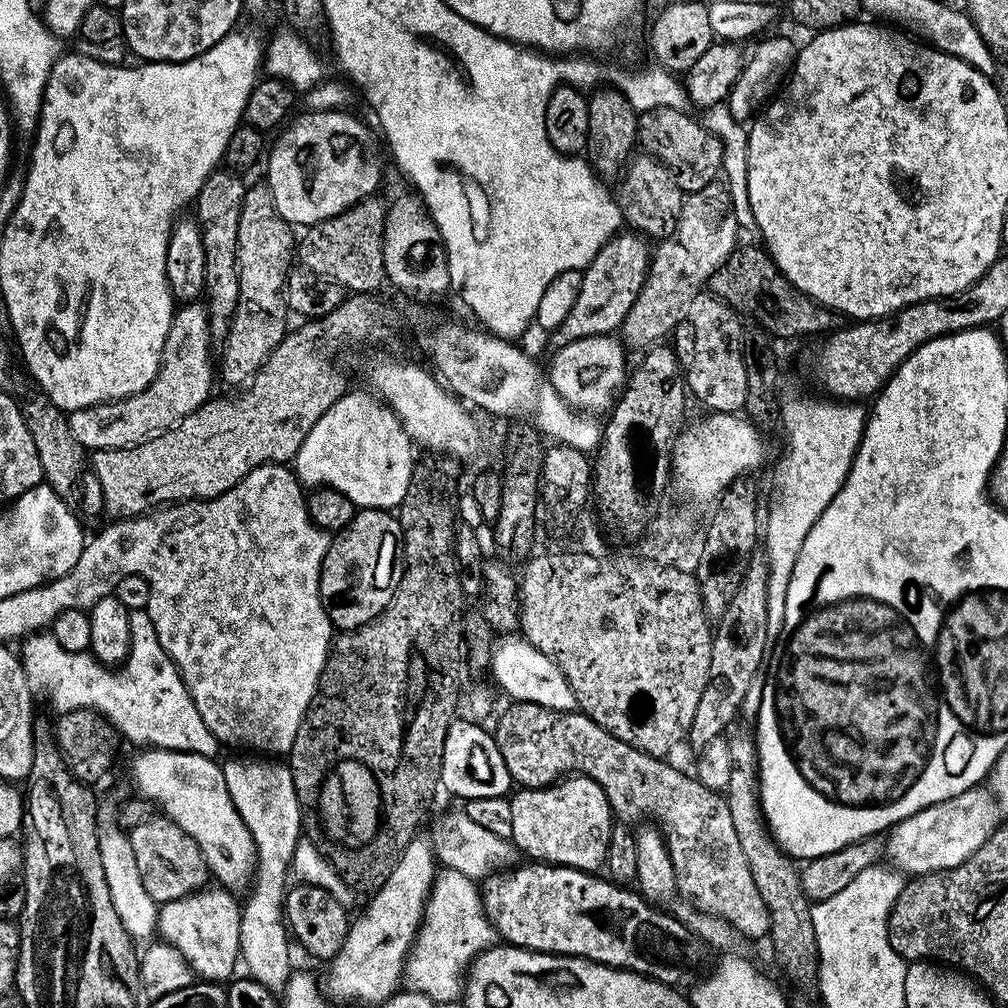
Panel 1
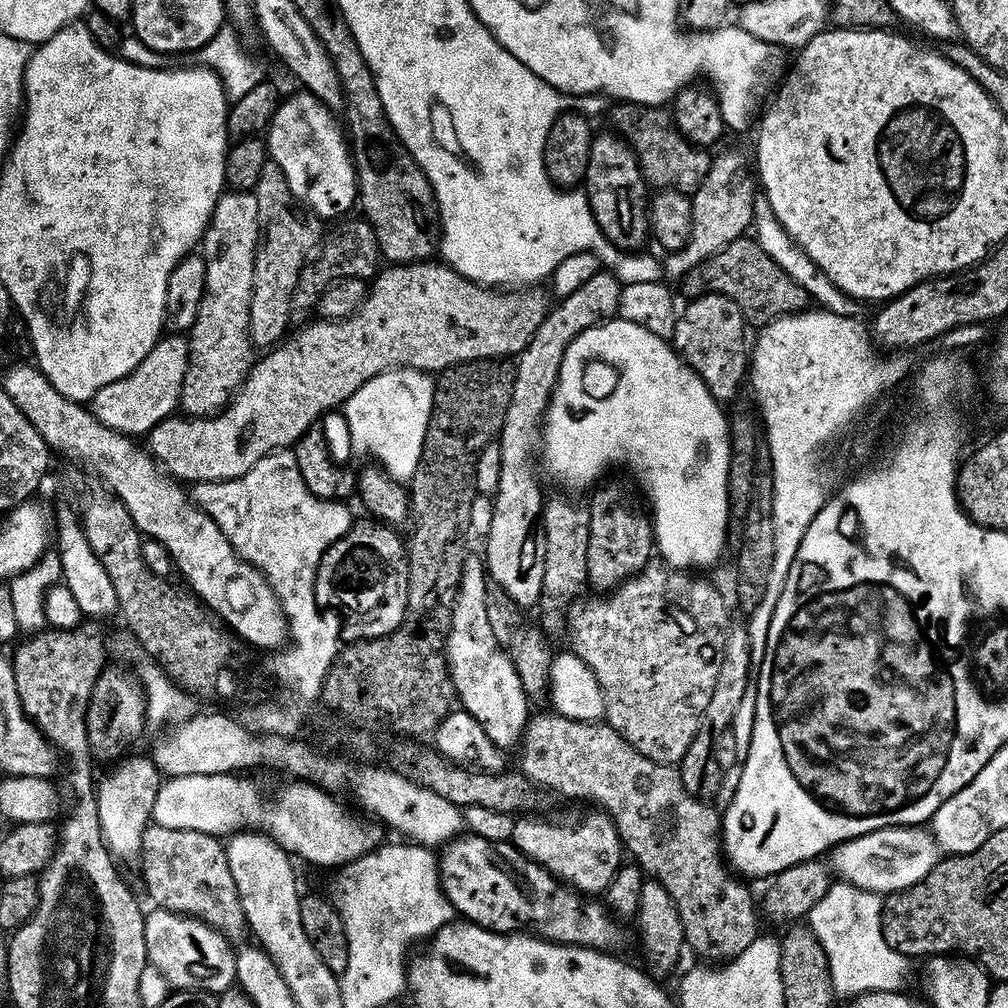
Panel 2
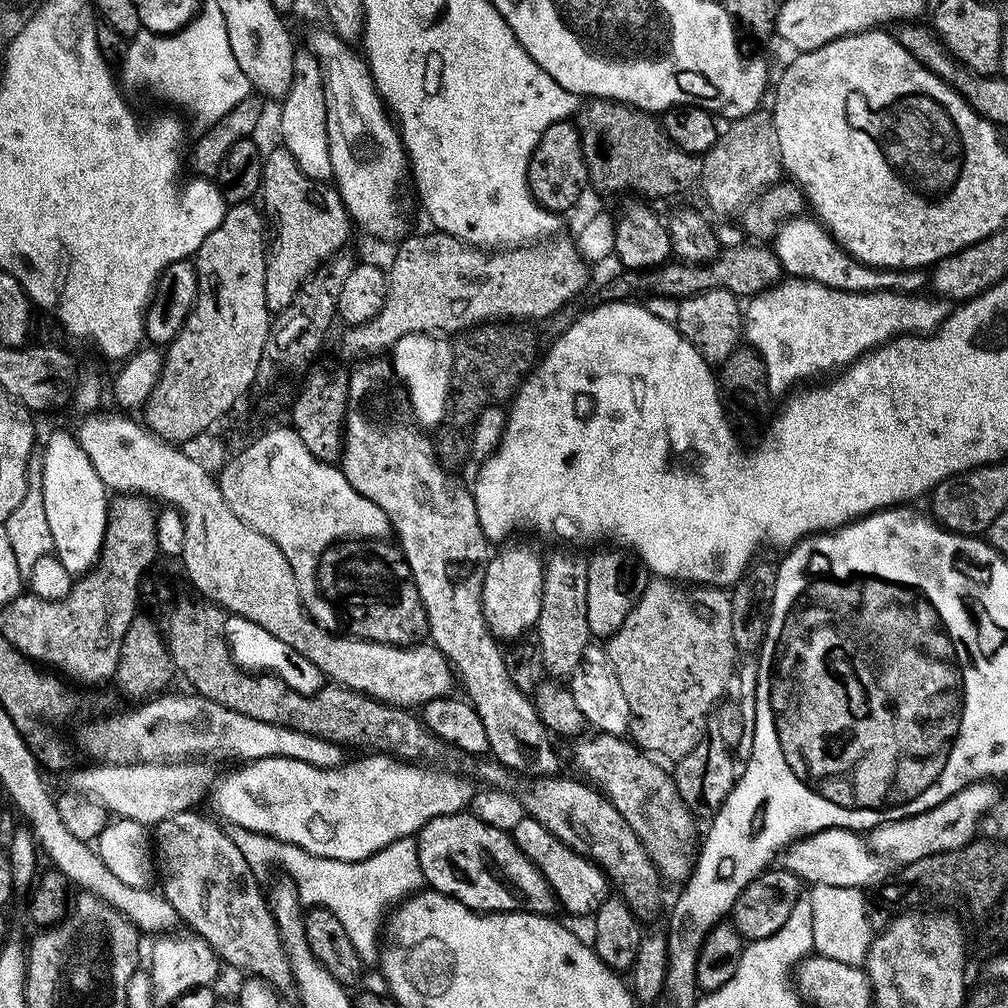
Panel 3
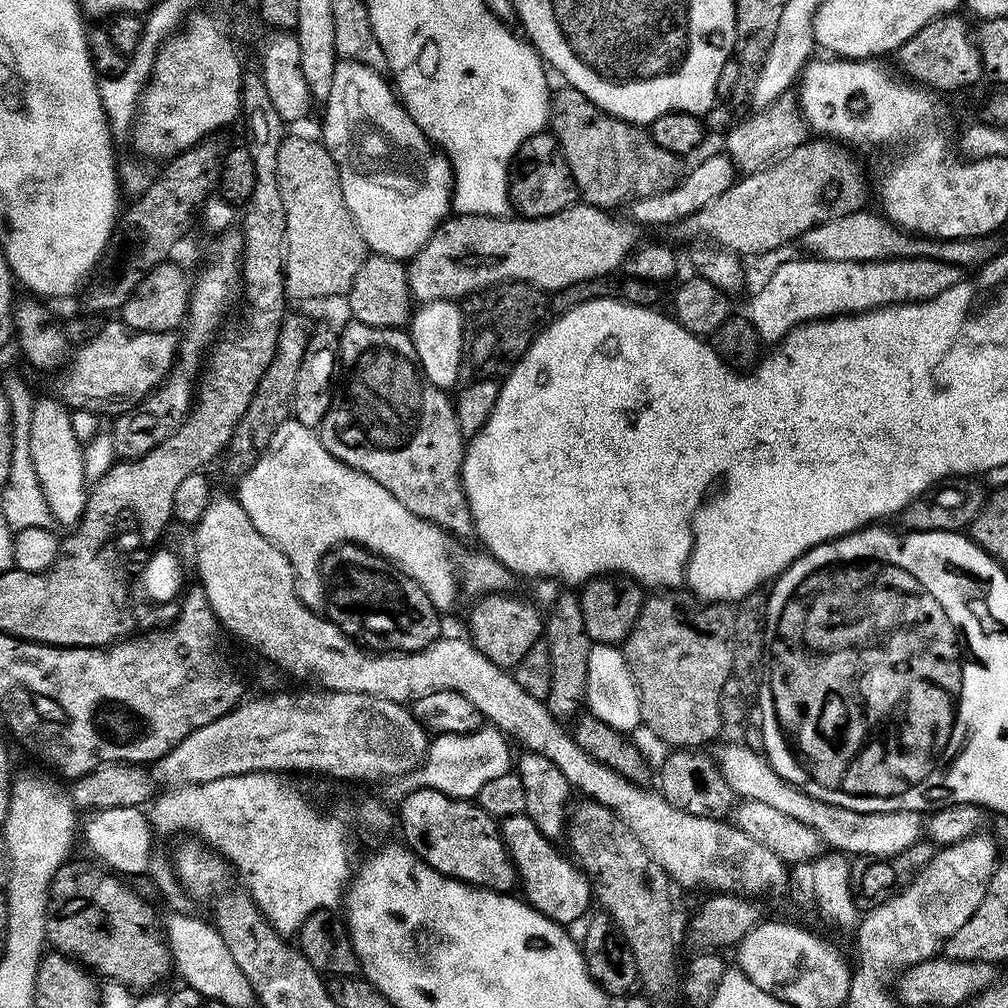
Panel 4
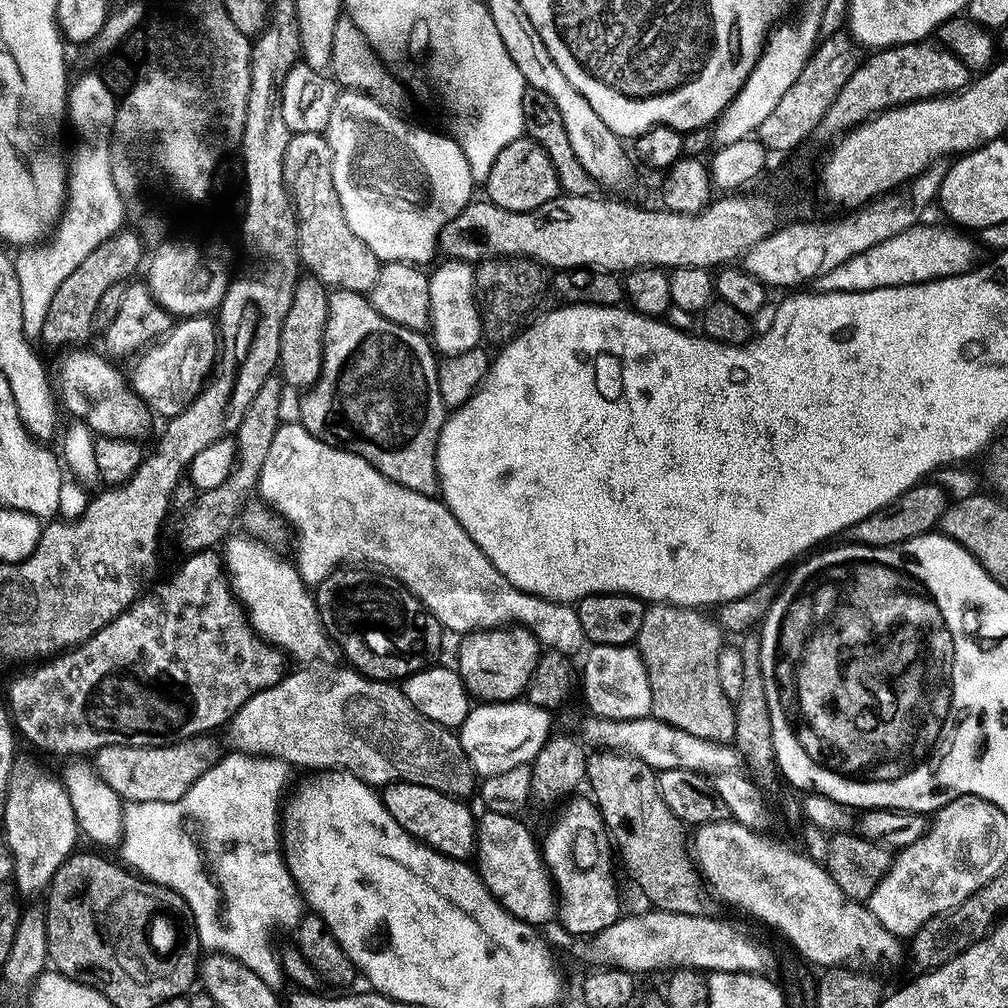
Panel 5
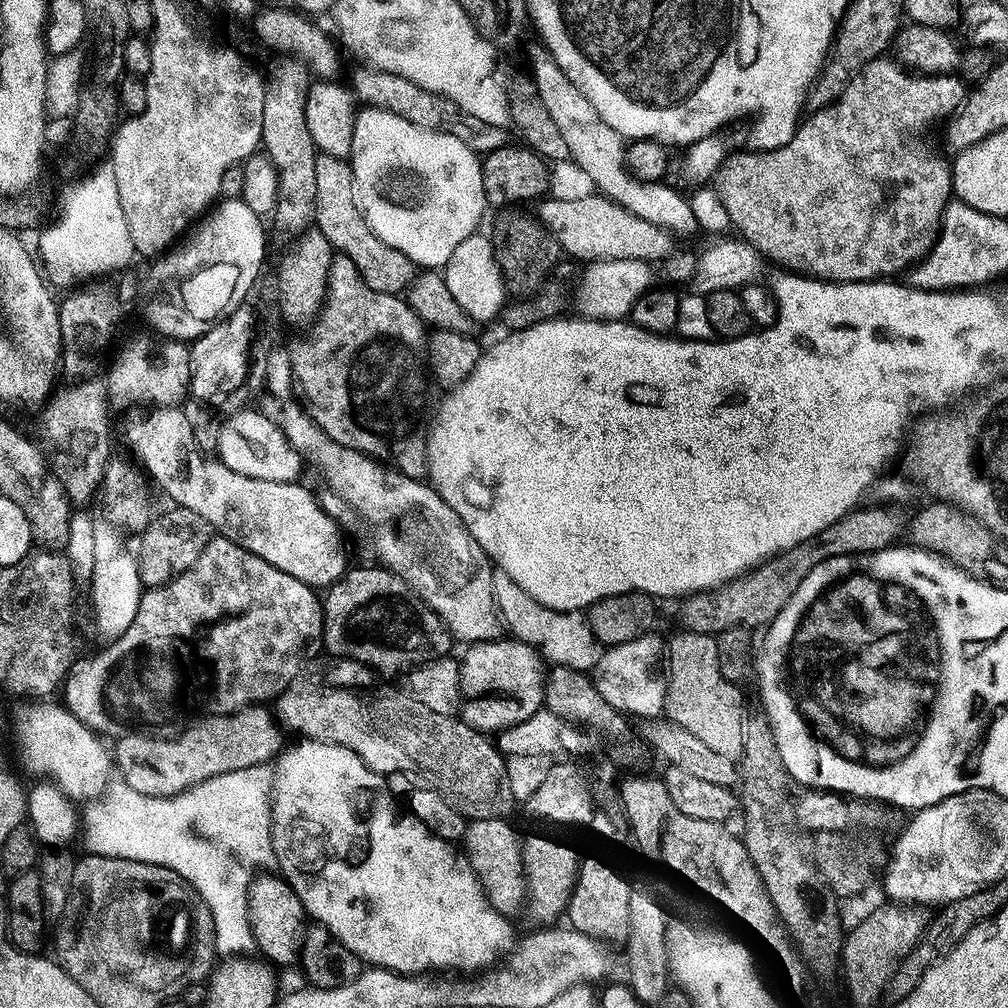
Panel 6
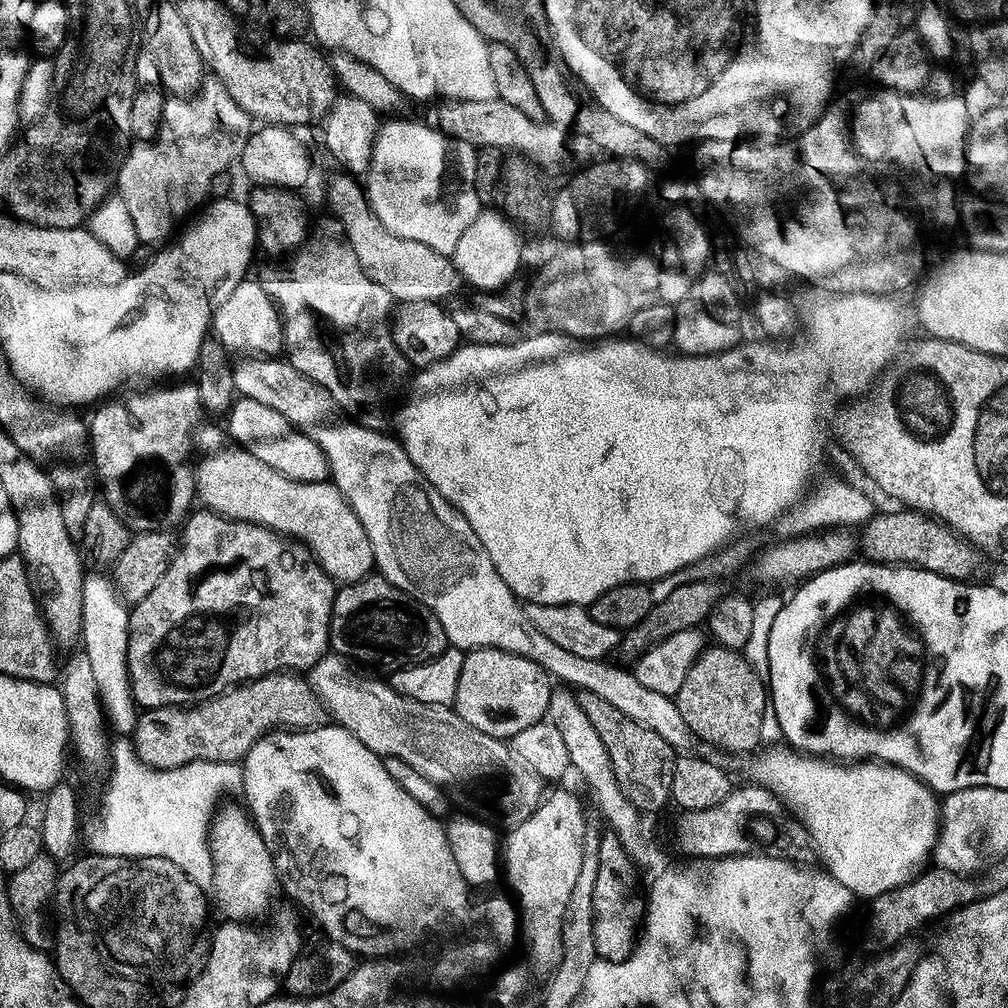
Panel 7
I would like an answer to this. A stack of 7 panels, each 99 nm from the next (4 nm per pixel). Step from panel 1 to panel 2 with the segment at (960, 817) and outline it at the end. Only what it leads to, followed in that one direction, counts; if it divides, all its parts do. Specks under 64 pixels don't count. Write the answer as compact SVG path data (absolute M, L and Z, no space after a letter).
M901 826L879 828L852 840L844 840L831 849L831 856L831 871L843 883L853 884L855 888L867 892L887 894L900 892L926 878L937 860L941 859L942 853L937 848L931 831L920 826Z

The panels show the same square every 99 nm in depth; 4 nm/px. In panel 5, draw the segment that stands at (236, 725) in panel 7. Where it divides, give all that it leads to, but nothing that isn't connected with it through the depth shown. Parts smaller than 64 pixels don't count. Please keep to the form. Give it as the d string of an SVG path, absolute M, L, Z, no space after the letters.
M208 734L194 736L191 740L161 743L161 748L139 748L136 742L109 742L94 754L94 767L102 782L113 788L121 801L174 802L221 759L222 751L212 738Z

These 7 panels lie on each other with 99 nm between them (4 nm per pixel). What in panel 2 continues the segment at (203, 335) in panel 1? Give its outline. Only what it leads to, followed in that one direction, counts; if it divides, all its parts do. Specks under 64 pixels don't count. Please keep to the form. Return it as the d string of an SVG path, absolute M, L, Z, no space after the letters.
M164 334L160 341L138 362L126 376L110 386L102 386L90 401L92 417L111 432L120 432L133 438L147 437L154 426L158 426L180 408L182 382L186 378L188 365L188 337L184 334Z

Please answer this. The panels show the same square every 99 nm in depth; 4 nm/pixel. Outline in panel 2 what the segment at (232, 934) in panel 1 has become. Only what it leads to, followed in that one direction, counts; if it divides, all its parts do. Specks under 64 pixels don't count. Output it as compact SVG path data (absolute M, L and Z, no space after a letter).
M154 908L145 915L143 934L149 963L159 970L171 989L207 991L218 996L235 985L236 952L231 941L201 920Z

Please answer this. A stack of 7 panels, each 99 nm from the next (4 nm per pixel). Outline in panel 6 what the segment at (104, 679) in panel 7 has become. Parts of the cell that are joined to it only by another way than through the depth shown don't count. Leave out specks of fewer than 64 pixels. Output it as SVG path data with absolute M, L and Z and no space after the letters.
M101 512L91 515L93 547L95 549L94 572L88 585L94 626L106 642L116 640L129 629L144 593L137 570L135 553L126 548L125 533L114 526Z

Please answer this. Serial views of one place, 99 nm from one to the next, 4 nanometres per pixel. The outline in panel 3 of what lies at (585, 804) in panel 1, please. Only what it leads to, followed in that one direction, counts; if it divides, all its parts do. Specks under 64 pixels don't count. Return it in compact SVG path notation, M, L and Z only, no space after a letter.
M526 818L518 822L510 835L512 841L522 850L522 854L526 854L526 858L530 858L530 862L546 878L556 896L557 905L561 909L565 908L570 915L591 917L610 895L610 882L606 873L591 860L578 855L570 850L570 846L554 838L554 834L550 834L550 830L546 830L546 826L542 826L537 820Z

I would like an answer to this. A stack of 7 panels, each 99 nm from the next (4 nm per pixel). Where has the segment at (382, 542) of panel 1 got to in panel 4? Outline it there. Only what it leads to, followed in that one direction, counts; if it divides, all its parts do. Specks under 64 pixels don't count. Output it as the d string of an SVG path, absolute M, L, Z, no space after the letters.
M342 544L324 555L320 561L322 597L328 603L327 619L336 623L351 640L377 652L417 652L441 639L441 613L430 602L426 590L418 586L395 564L359 544Z

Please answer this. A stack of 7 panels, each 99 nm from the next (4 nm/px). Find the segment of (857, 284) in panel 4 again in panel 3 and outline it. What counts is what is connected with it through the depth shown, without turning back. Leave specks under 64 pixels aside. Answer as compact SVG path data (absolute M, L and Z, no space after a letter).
M784 278L752 296L743 305L742 336L747 347L753 348L762 358L769 393L788 394L797 386L811 381L808 380L811 376L843 370L849 364L855 364L865 354L879 349L880 345L887 344L898 336L935 332L948 317L950 308L943 299L927 300L924 296L926 295L908 295L896 291L843 292L841 289L819 284L818 281Z

